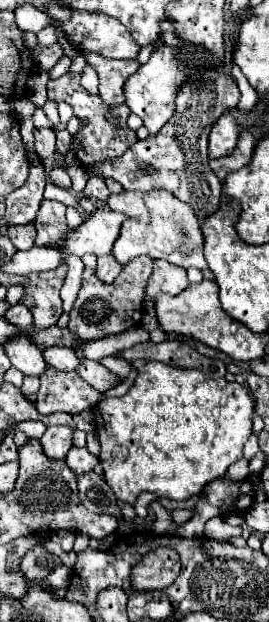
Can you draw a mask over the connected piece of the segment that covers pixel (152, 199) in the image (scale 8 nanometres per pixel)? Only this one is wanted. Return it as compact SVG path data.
M122 191L120 195L110 195L108 207L114 211L122 211L128 219L122 223L122 233L114 243L112 255L120 265L126 265L138 255L162 257L164 261L178 267L196 267L206 269L204 259L204 235L198 219L194 217L188 205L182 205L170 193L138 193L138 191Z

